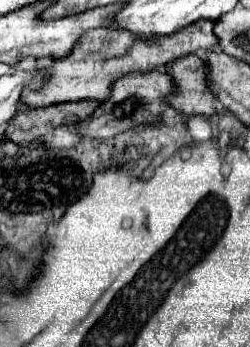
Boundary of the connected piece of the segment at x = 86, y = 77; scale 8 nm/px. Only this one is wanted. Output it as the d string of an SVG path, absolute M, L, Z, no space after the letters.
M199 19L197 23L191 23L181 31L173 31L173 35L159 35L153 39L141 39L139 35L115 27L87 31L69 57L59 59L49 69L45 69L49 81L39 91L23 91L21 103L31 103L33 107L47 107L63 101L81 99L105 101L109 97L109 87L113 87L113 83L121 79L121 75L129 75L129 71L155 71L157 67L165 67L177 57L185 57L187 53L195 53L199 49L207 51L219 45L217 35L213 33L215 23L217 21Z

